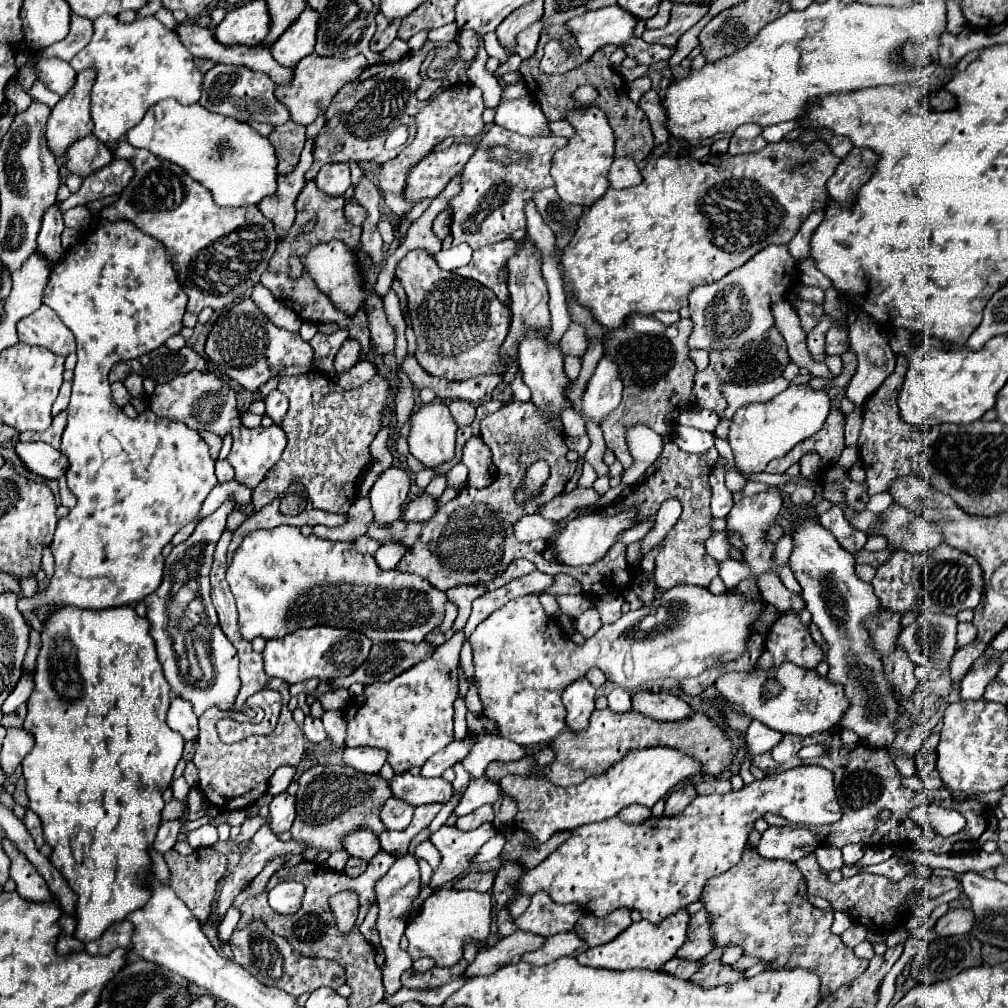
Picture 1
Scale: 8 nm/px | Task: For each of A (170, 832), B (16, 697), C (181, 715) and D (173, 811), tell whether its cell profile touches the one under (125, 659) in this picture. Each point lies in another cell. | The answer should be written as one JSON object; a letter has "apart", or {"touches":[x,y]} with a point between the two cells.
{"A":{"touches":[156,834]},"B":{"touches":[32,687]},"C":{"touches":[166,721]},"D":{"touches":[161,812]}}

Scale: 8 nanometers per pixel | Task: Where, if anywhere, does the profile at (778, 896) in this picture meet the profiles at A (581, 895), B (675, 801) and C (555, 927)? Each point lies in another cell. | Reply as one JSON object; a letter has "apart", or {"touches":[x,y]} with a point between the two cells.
{"A":{"touches":[722,873]},"B":"apart","C":"apart"}

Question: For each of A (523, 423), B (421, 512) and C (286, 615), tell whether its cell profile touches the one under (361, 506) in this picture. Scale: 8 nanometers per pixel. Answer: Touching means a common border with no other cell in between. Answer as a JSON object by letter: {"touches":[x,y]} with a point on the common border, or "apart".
{"A":{"touches":[367,525]},"B":"apart","C":{"touches":[331,540]}}

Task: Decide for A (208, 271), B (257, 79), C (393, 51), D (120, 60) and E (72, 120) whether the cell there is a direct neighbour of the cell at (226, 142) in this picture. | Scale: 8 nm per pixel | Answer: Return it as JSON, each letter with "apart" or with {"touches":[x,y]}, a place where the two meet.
{"A":{"touches":[188,176]},"B":{"touches":[222,114]},"C":"apart","D":{"touches":[154,104]},"E":"apart"}

